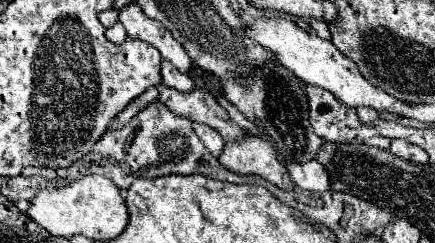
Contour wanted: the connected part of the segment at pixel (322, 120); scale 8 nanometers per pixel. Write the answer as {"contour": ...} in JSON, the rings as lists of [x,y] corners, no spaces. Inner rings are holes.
{"contour":[[[301,82],[309,100],[309,120],[313,130],[325,142],[353,142],[361,120],[357,110],[335,100],[331,92]]]}

